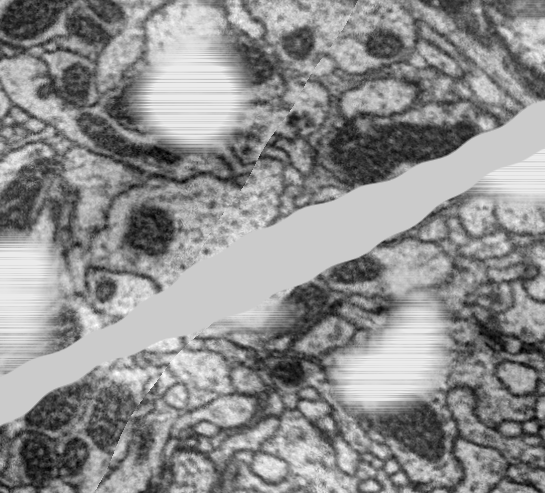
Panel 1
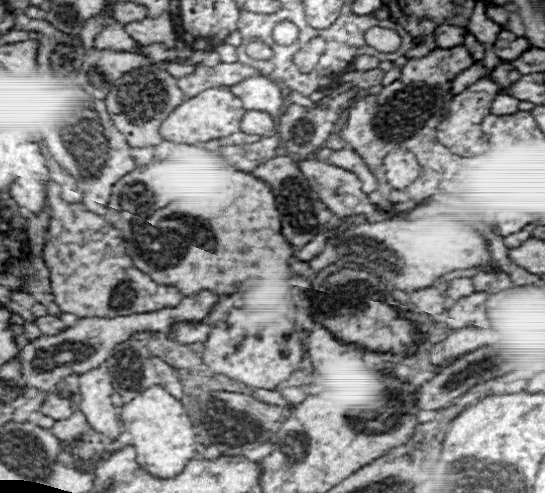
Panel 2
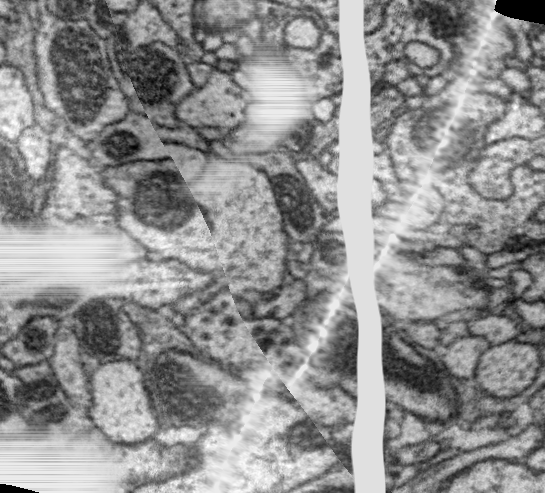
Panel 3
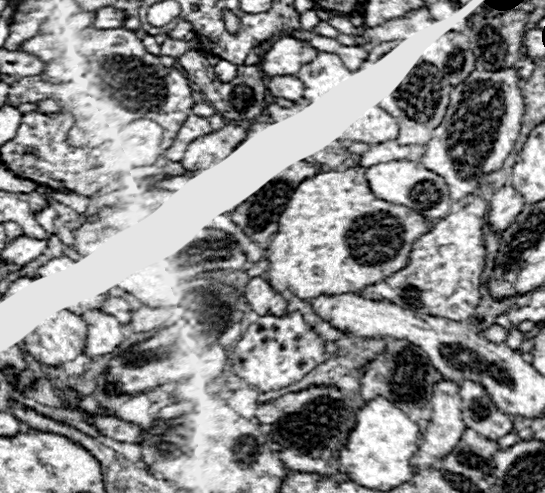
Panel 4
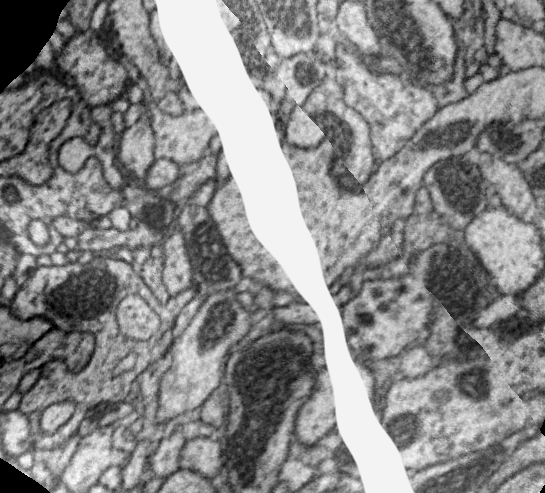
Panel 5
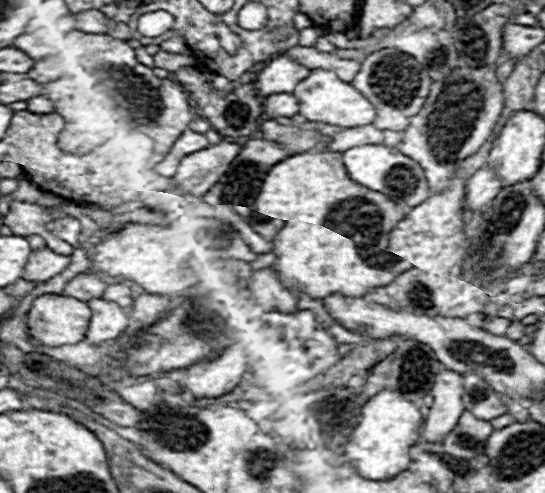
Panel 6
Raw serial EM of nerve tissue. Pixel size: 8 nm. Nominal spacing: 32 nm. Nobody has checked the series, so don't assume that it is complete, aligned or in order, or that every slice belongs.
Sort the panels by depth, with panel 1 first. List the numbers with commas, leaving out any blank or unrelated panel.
1, 5, 3, 4, 6, 2

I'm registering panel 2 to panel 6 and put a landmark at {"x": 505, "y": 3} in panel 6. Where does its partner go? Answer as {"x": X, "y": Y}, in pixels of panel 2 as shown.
{"x": 32, "y": 19}

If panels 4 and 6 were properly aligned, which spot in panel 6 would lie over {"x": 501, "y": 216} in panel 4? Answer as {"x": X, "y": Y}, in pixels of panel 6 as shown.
{"x": 476, "y": 200}

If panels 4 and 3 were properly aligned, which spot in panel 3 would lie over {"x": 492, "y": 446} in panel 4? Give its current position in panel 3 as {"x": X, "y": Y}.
{"x": 24, "y": 372}

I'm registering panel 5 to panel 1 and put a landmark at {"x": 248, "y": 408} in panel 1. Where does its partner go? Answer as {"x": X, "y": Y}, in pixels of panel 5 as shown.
{"x": 133, "y": 163}

